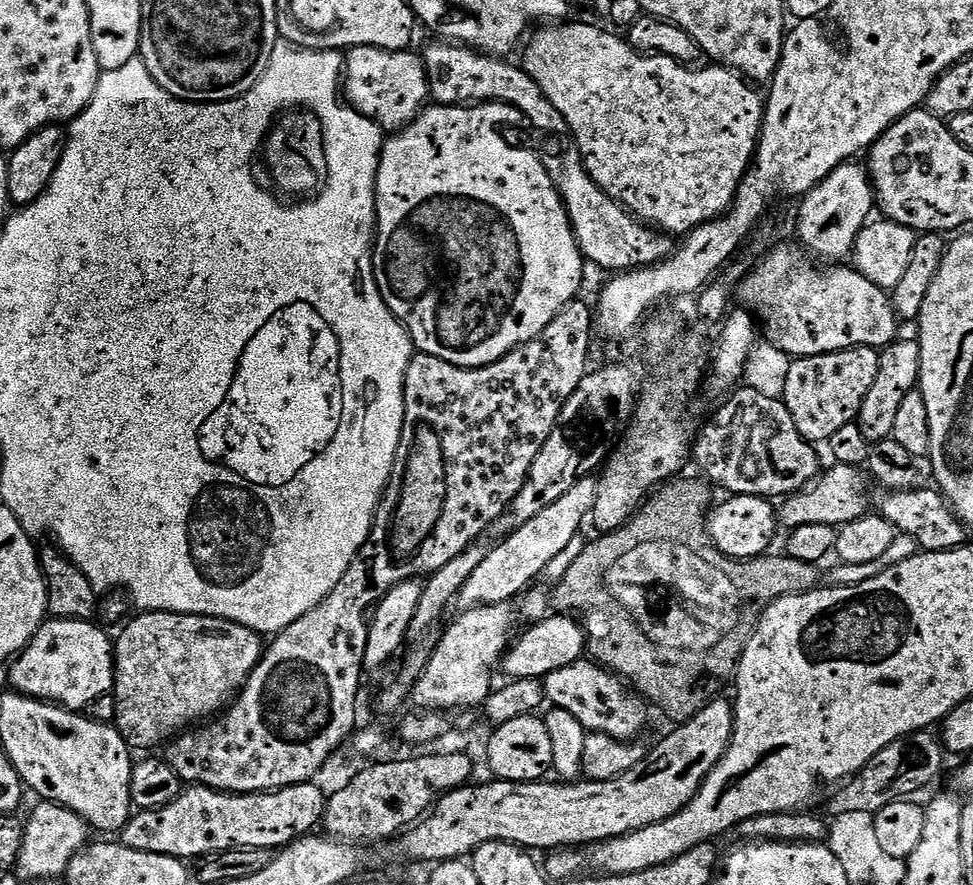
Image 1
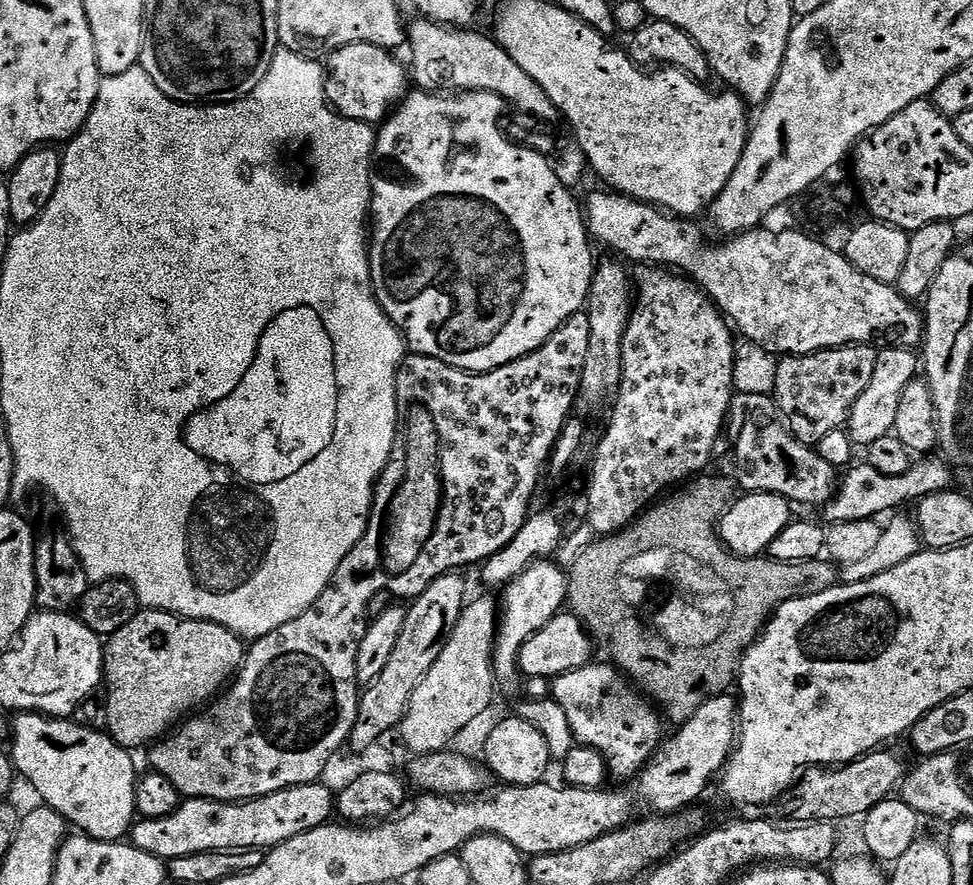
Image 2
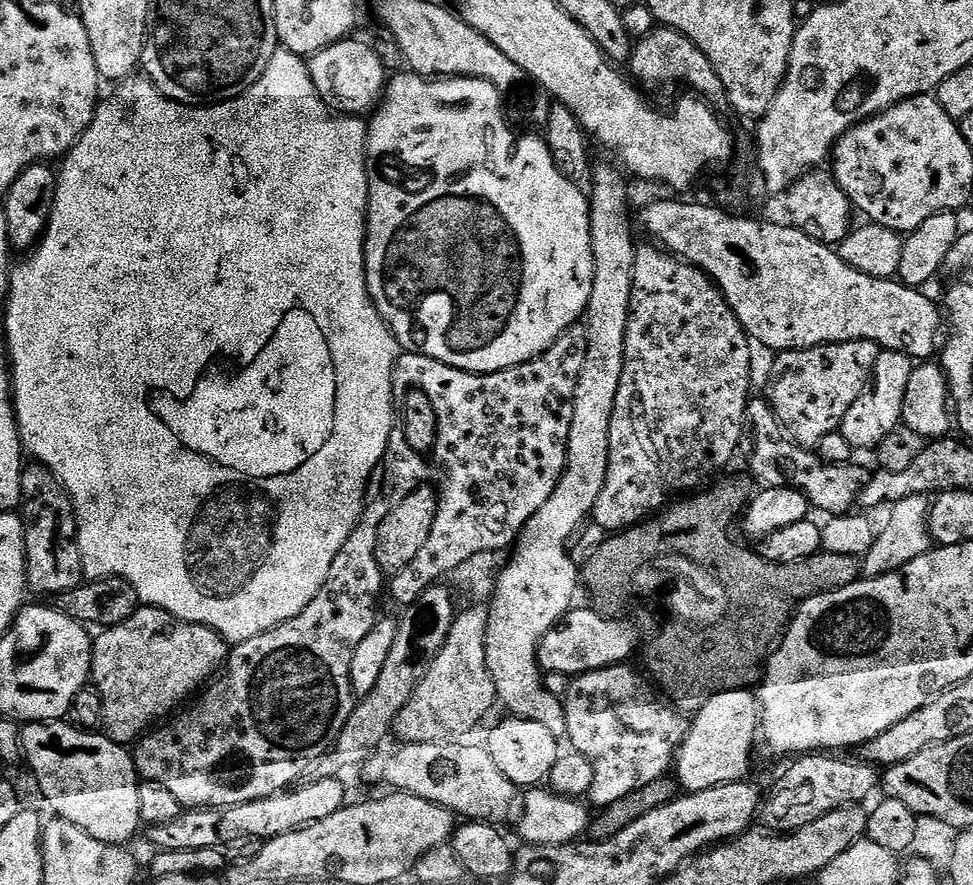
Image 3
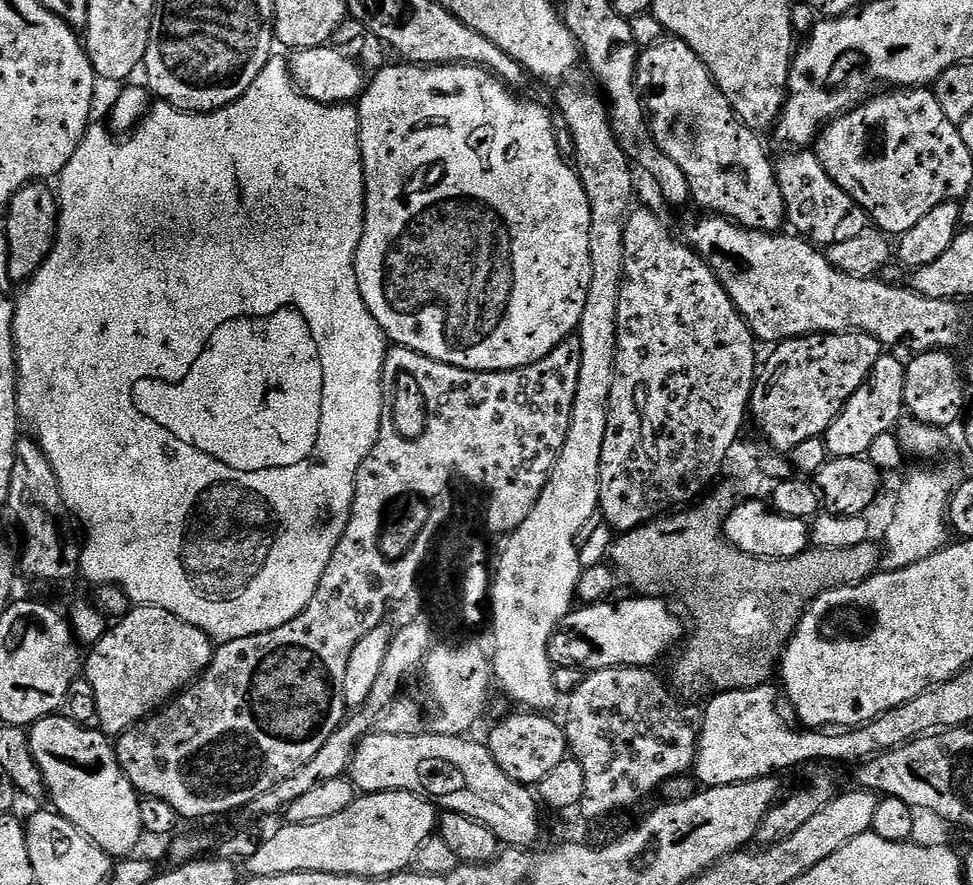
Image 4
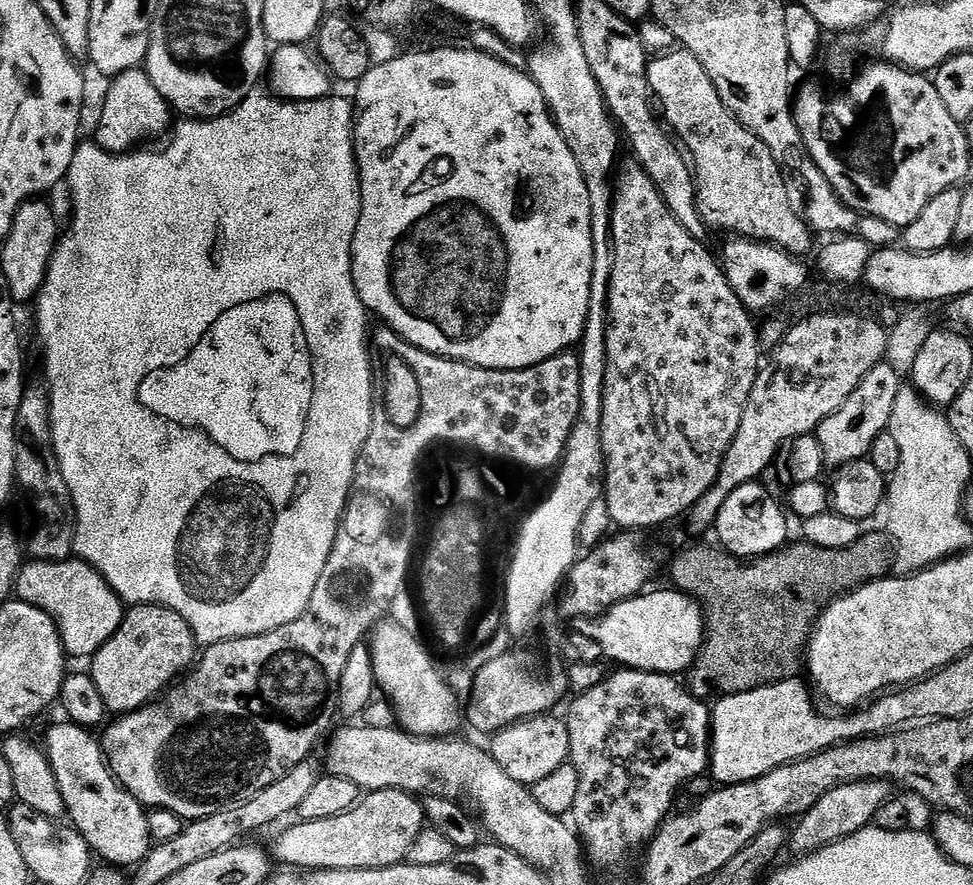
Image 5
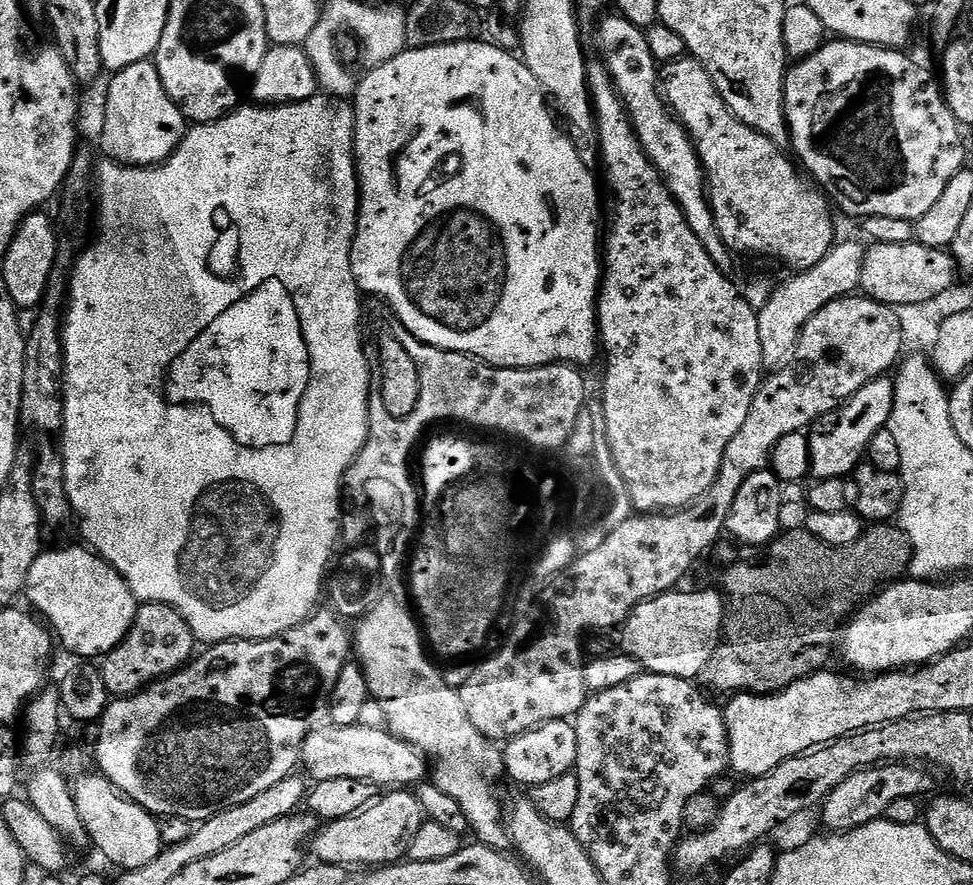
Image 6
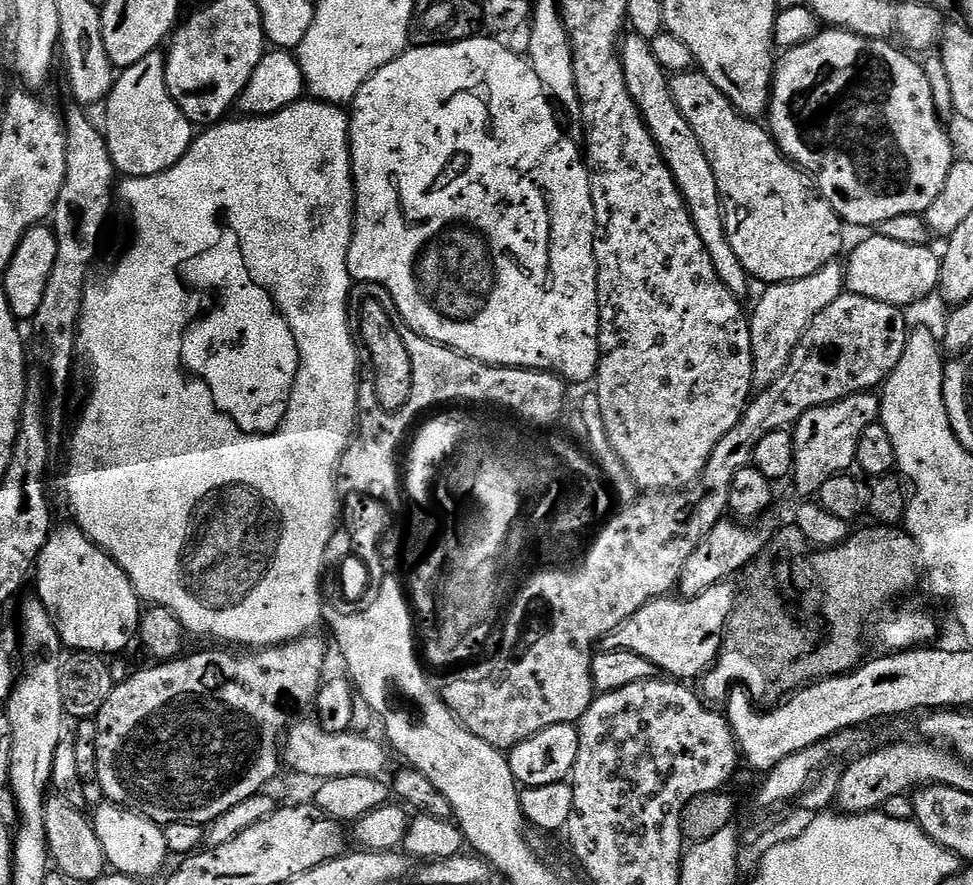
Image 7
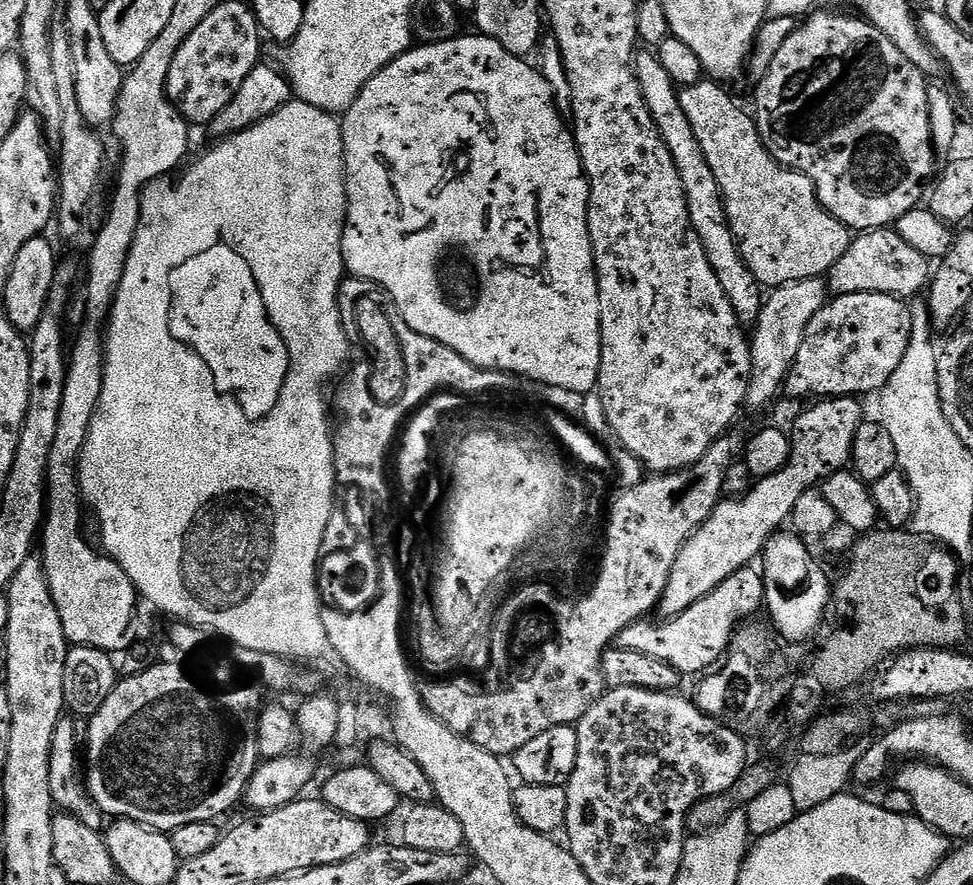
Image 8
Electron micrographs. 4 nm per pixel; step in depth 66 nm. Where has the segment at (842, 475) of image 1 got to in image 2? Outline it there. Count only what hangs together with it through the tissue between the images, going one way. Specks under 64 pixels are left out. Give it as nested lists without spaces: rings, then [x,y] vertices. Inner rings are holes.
[[[932,458],[917,459],[912,467],[906,470],[906,474],[894,474],[893,476],[882,474],[880,470],[874,470],[867,462],[860,462],[860,465],[857,463],[849,467],[839,481],[836,495],[823,505],[822,512],[828,519],[827,523],[833,525],[859,520],[876,520],[883,512],[888,512],[891,508],[900,510],[903,504],[912,506],[930,494],[949,491],[953,487],[951,472],[953,469],[943,459],[928,459]]]

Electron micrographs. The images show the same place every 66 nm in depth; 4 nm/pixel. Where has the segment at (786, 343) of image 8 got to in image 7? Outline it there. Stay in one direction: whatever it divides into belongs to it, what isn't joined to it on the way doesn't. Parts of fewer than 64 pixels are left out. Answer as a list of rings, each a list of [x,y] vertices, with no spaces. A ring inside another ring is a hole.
[[[833,262],[822,266],[822,270],[810,274],[810,278],[798,278],[794,282],[769,284],[763,289],[756,309],[751,309],[752,325],[752,378],[757,389],[763,390],[786,370],[798,342],[806,334],[810,322],[830,306],[839,296],[845,295],[845,265]]]

